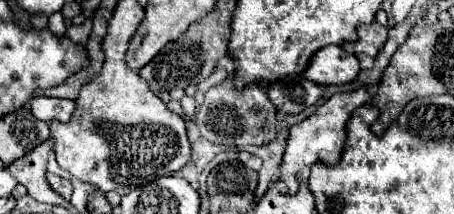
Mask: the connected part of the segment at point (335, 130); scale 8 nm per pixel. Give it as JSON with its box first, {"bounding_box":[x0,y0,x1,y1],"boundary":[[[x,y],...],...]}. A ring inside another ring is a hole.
{"bounding_box":[280,85,372,193],"boundary":[[[366,85],[358,87],[352,93],[334,93],[308,119],[304,119],[302,123],[290,127],[290,137],[288,137],[288,145],[286,145],[286,153],[284,153],[282,175],[280,175],[280,179],[288,185],[290,193],[298,191],[296,173],[300,173],[304,167],[310,167],[316,161],[324,161],[324,163],[340,161],[340,155],[342,155],[342,149],[344,149],[344,141],[346,141],[346,123],[348,123],[352,111],[356,107],[366,105],[370,99],[372,99],[372,91]]]}

